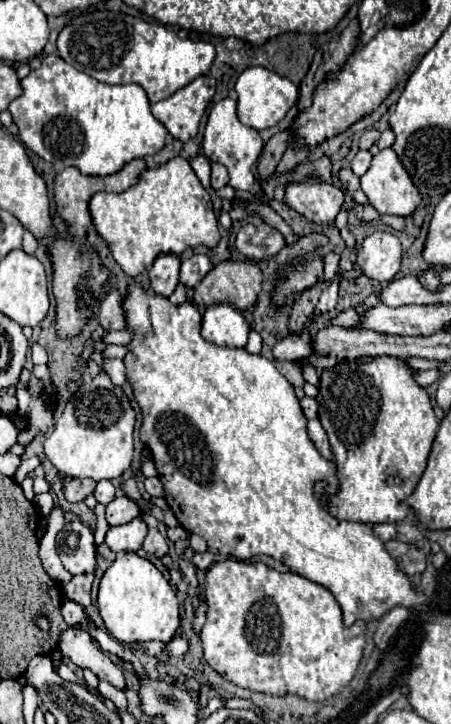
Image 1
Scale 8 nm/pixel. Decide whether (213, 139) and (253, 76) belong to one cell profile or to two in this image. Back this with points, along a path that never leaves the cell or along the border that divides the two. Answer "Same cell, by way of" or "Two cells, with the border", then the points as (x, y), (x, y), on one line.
Two cells, with the border (235, 97), (237, 100), (238, 119), (244, 125), (252, 127), (252, 129), (257, 129), (259, 132)

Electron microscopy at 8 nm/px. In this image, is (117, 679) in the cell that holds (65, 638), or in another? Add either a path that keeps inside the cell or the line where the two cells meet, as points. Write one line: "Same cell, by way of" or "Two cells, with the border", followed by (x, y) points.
Same cell, by way of (91, 657)

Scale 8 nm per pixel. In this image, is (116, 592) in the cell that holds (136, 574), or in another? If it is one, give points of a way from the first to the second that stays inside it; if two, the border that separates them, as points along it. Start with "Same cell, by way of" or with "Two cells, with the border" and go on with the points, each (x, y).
Same cell, by way of (129, 580)

